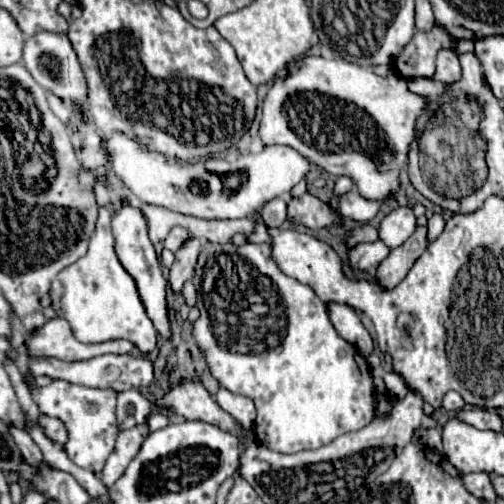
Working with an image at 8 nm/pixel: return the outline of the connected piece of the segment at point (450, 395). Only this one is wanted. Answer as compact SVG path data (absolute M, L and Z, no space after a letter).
M447 392L445 394L445 398L443 398L443 408L447 410L447 412L457 412L457 410L461 410L465 406L465 402L463 402L463 398L461 398L461 394L459 392Z

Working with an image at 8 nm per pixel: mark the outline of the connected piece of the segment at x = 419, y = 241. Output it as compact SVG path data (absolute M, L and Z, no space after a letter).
M419 226L409 240L393 248L389 256L379 264L375 274L377 282L383 288L395 288L407 276L407 272L411 270L411 266L423 254L425 248L427 248L427 228Z

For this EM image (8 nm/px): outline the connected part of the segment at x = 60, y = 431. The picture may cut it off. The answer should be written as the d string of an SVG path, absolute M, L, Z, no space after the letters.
M41 414L41 416L39 416L39 426L41 426L41 430L45 432L45 436L47 436L49 440L53 440L55 444L63 446L63 444L67 442L67 430L65 430L65 426L63 426L61 420L51 418L51 416L47 416L47 414Z

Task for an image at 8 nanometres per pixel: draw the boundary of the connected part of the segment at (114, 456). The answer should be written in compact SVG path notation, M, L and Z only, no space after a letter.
M147 422L137 424L135 428L129 428L129 430L121 430L119 432L115 450L111 452L111 456L107 458L105 468L103 468L101 480L103 480L105 486L111 486L123 474L123 470L135 458L135 454L139 452L139 448L141 448L141 444L145 442L147 436L149 436Z

